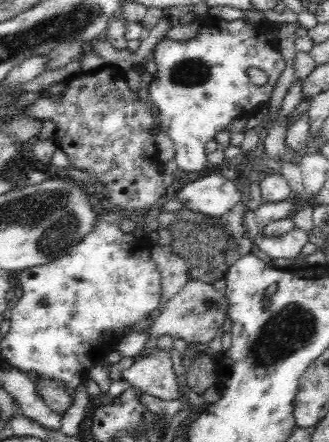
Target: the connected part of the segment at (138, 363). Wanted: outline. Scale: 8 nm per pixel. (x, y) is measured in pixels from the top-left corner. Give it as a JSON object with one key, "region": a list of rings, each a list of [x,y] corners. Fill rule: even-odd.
{"region":[[[154,349],[136,359],[130,368],[122,371],[122,380],[131,386],[164,401],[180,399],[178,382],[173,376],[172,360],[168,351]]]}

